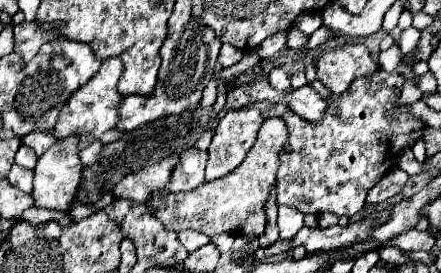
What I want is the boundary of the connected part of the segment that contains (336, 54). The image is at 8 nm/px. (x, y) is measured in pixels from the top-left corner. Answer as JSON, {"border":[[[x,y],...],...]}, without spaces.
{"border":[[[343,44],[325,50],[317,58],[315,66],[317,80],[337,96],[343,94],[357,76],[371,78],[377,72],[377,64],[373,62],[365,44]]]}

